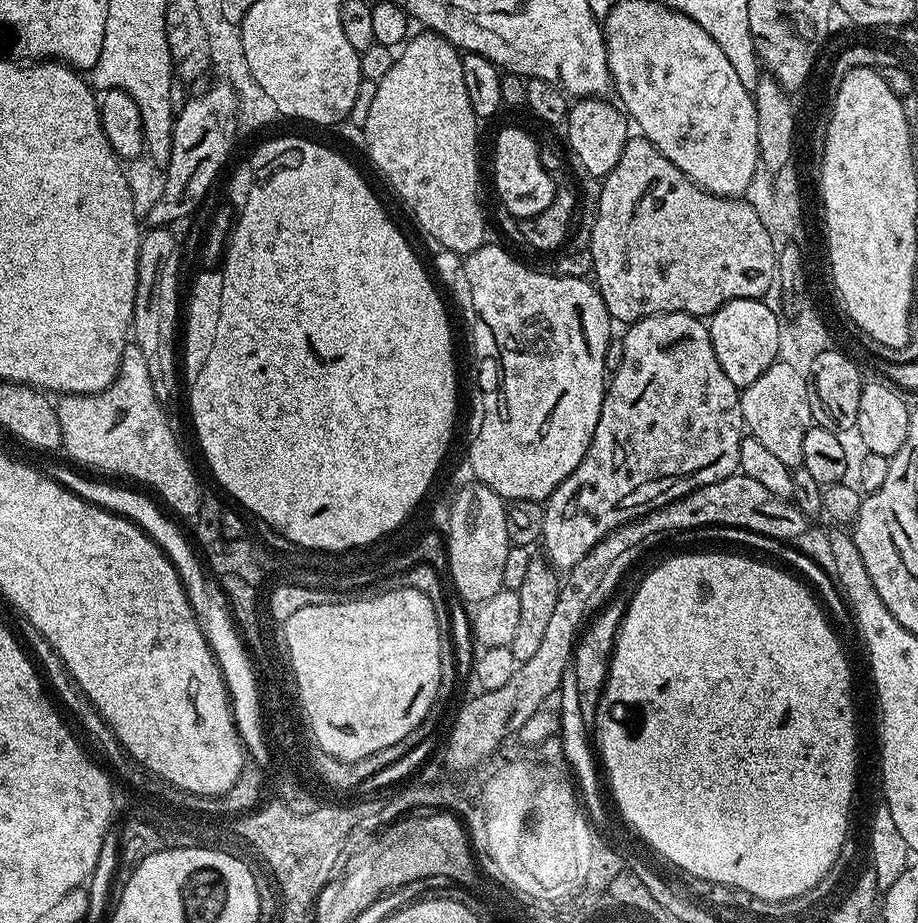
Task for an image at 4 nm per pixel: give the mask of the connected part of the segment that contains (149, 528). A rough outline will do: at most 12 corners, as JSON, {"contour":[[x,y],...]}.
{"contour":[[84,476],[69,492],[138,525],[180,575],[197,614],[213,597],[187,538],[141,493]]}

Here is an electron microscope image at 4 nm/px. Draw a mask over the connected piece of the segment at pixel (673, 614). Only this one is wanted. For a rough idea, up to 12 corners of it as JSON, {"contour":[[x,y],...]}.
{"contour":[[732,552],[633,591],[594,736],[698,878],[804,898],[856,792],[844,648]]}

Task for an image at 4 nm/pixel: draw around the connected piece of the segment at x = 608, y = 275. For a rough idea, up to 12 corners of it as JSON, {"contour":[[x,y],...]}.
{"contour":[[643,136],[603,177],[592,276],[613,321],[767,297],[744,198]]}

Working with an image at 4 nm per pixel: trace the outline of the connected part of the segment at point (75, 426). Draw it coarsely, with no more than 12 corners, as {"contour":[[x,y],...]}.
{"contour":[[124,349],[105,392],[61,395],[70,459],[196,516],[201,481]]}

